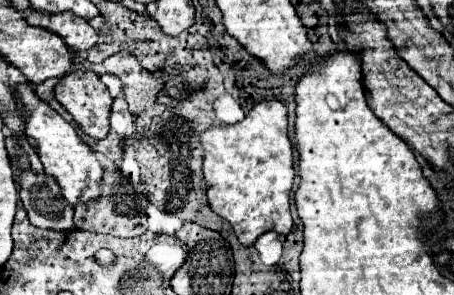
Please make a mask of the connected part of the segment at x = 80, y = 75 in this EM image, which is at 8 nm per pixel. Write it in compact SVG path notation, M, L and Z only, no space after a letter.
M70 72L66 76L62 76L54 88L56 92L56 100L72 114L72 118L76 120L76 124L92 138L104 138L108 134L108 114L112 108L112 96L108 92L108 88L104 86L104 82L100 80L98 74L94 72Z

